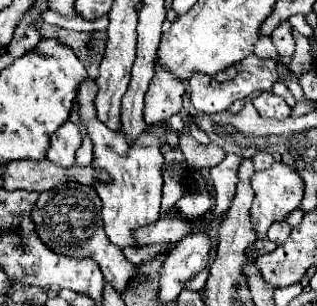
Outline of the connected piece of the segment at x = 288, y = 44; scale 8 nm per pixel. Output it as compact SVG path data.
M283 20L271 34L273 44L279 52L279 56L293 56L295 52L295 40L291 36L291 24L287 20Z

